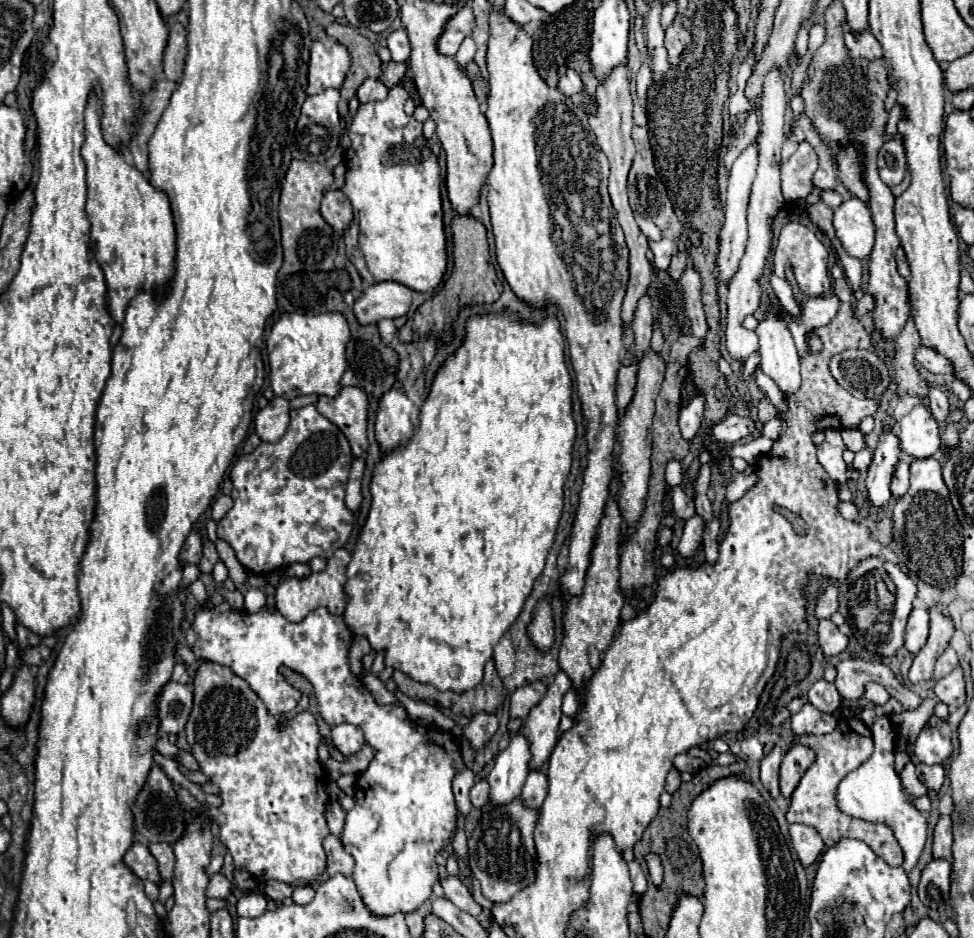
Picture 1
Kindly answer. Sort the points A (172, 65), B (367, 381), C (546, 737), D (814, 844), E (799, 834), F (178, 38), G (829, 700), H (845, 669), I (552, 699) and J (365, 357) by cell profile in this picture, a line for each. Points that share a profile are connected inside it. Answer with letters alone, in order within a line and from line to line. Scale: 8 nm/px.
A F
B J
C I
D E
G
H

